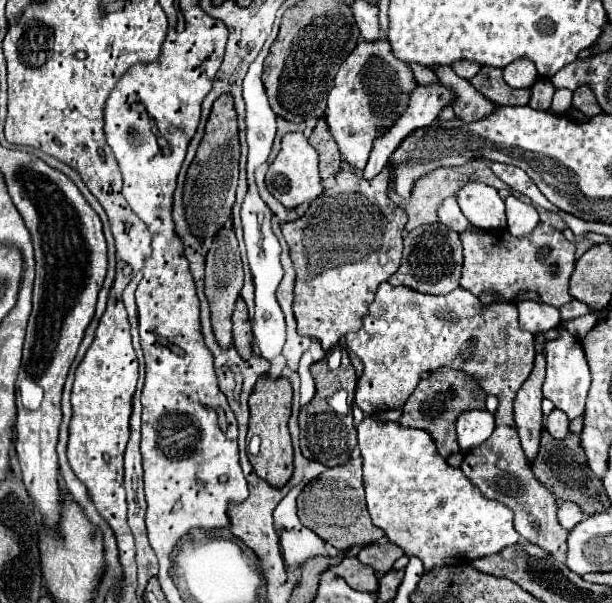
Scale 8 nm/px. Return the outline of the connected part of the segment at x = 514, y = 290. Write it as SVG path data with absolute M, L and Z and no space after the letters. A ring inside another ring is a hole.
M540 223L532 235L524 239L512 237L508 231L466 231L460 235L464 245L464 267L460 285L480 297L486 291L492 291L496 301L518 303L532 299L538 303L554 305L560 309L564 303L572 301L568 293L568 279L576 265L576 249L558 229ZM548 247L550 251L540 259L540 249Z

